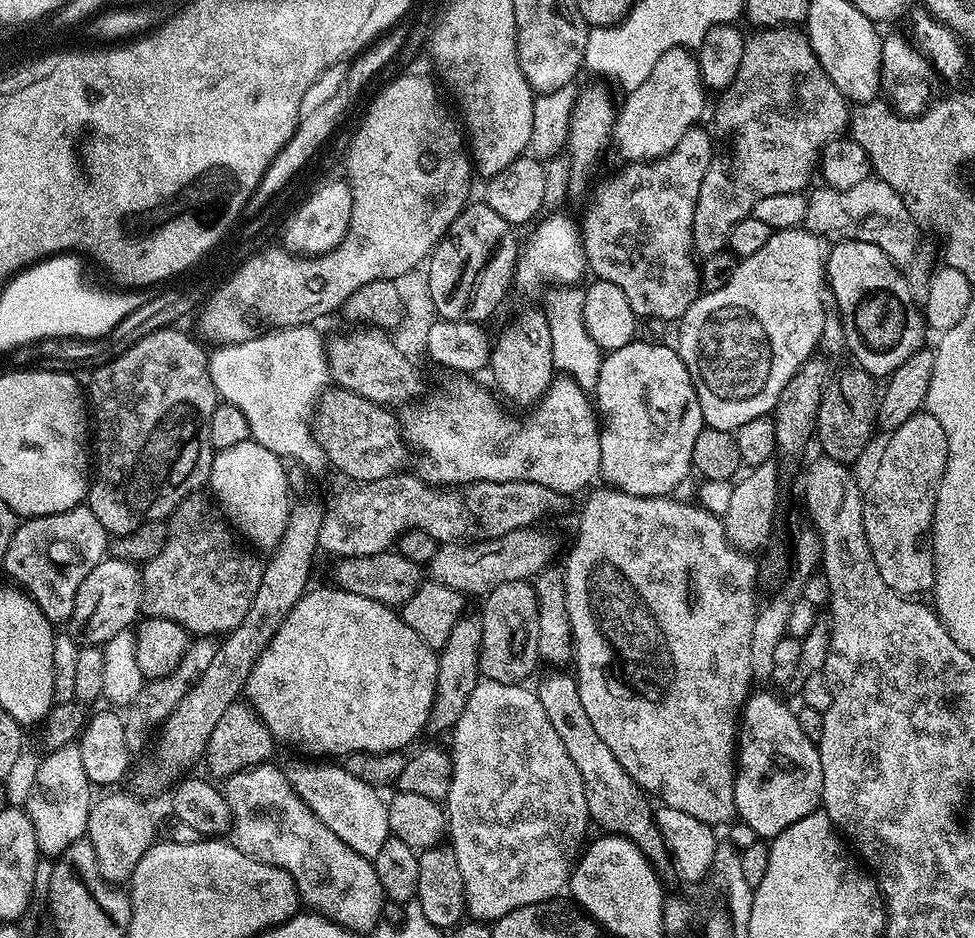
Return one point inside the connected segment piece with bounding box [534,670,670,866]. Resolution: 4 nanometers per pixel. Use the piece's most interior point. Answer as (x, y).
(613, 799)

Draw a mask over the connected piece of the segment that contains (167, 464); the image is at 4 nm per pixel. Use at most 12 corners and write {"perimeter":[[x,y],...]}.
{"perimeter":[[146,334],[86,384],[113,537],[208,483],[209,353]]}

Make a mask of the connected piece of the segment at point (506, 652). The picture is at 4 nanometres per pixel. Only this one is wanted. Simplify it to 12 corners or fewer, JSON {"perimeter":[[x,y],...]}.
{"perimeter":[[536,589],[483,597],[480,675],[518,684],[541,663]]}

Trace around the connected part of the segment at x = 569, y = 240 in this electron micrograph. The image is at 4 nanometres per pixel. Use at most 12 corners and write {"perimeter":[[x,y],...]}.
{"perimeter":[[548,215],[518,248],[524,292],[586,276],[574,220]]}

